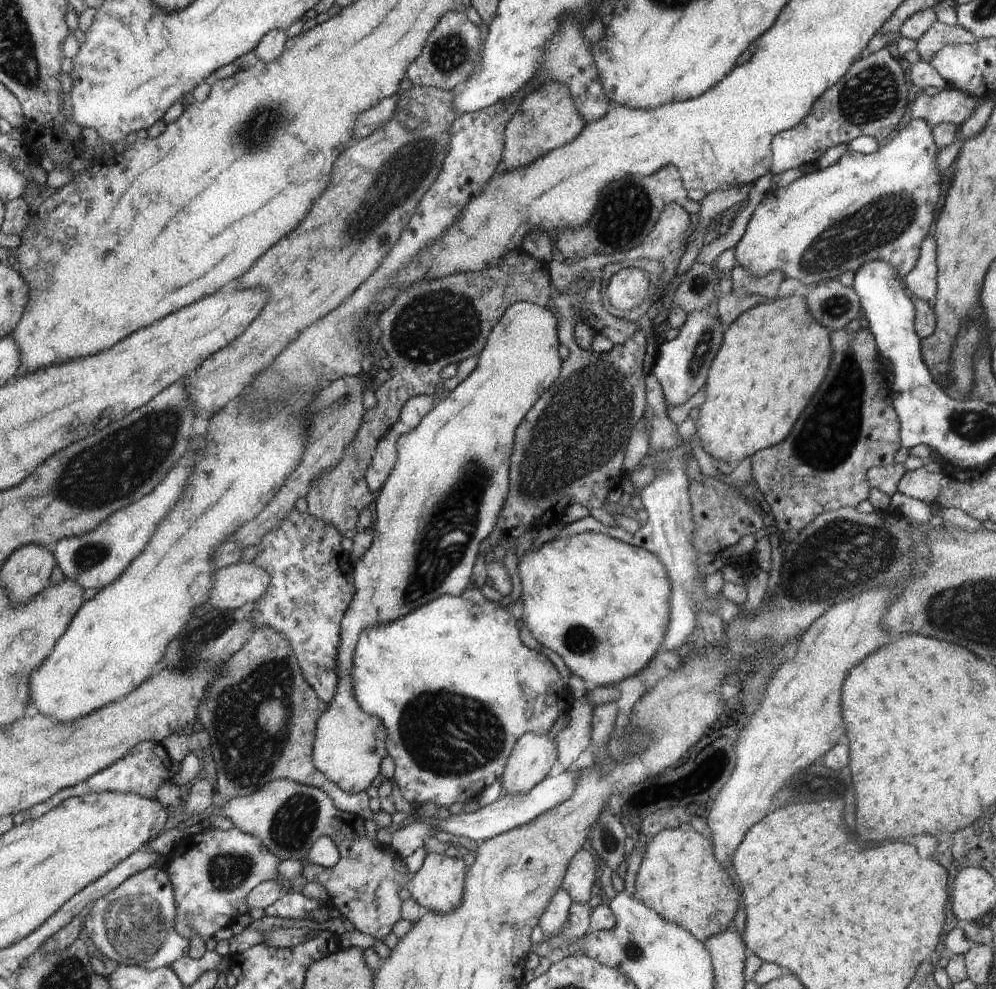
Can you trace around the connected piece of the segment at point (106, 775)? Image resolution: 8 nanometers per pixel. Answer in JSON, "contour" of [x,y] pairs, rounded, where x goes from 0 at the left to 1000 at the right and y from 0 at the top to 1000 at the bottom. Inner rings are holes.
{"contour":[[[142,749],[135,754],[127,764],[112,772],[109,777],[94,783],[87,789],[80,791],[71,797],[60,799],[54,803],[47,811],[35,814],[30,821],[32,828],[38,828],[47,823],[52,817],[59,815],[63,810],[73,806],[85,805],[91,802],[118,801],[118,802],[136,802],[143,806],[157,806],[157,799],[163,792],[173,787],[175,777],[172,772],[167,758],[161,751],[154,749]]]}

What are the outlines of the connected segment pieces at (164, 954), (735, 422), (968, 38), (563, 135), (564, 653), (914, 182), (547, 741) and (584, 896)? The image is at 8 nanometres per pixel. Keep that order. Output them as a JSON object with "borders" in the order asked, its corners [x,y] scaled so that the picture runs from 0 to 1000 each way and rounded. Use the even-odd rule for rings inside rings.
{"borders":[[[[150,877],[144,882],[135,884],[115,900],[96,910],[90,923],[84,928],[83,938],[96,959],[104,968],[115,971],[120,977],[139,977],[149,982],[171,978],[177,971],[190,965],[190,948],[181,945],[176,938],[178,924],[174,897],[165,880]]],[[[781,300],[748,314],[728,334],[723,355],[712,373],[709,404],[702,413],[703,422],[698,427],[703,451],[719,466],[738,471],[763,455],[783,449],[811,411],[815,398],[827,386],[833,358],[831,336],[811,317],[807,300]]],[[[941,21],[922,41],[920,53],[924,62],[934,64],[943,50],[951,46],[981,44],[983,39],[963,26],[951,26]]],[[[551,84],[538,89],[525,101],[519,115],[507,129],[504,170],[516,173],[531,168],[539,161],[574,145],[583,135],[587,124],[577,111],[571,92],[563,84]]],[[[586,538],[584,540],[576,540],[576,542],[560,543],[550,547],[540,556],[531,556],[523,563],[520,569],[520,580],[524,587],[524,617],[526,618],[526,630],[530,637],[534,639],[534,643],[548,655],[552,655],[554,659],[558,659],[562,665],[568,670],[572,680],[576,681],[580,687],[591,695],[606,694],[616,691],[622,691],[628,687],[635,685],[638,680],[645,678],[660,661],[665,645],[670,639],[670,629],[672,628],[671,608],[674,599],[674,590],[671,580],[665,568],[652,557],[643,555],[629,548],[613,544],[608,540],[600,540],[598,538]],[[538,635],[544,635],[544,639],[538,643]]],[[[915,120],[909,127],[902,129],[900,138],[891,141],[885,145],[883,151],[878,156],[865,156],[861,154],[850,153],[836,168],[828,172],[822,171],[820,174],[806,177],[799,183],[795,184],[789,190],[779,190],[772,192],[755,216],[750,235],[747,235],[745,241],[738,249],[739,251],[739,267],[751,273],[755,278],[763,280],[772,277],[773,275],[783,273],[788,277],[789,281],[802,283],[805,287],[816,290],[822,286],[829,286],[836,282],[842,282],[845,277],[854,276],[857,278],[866,268],[874,264],[887,264],[900,271],[901,277],[908,281],[920,269],[924,260],[925,250],[934,235],[934,229],[940,220],[940,210],[945,197],[945,183],[947,176],[943,173],[941,166],[941,157],[943,156],[942,148],[940,148],[935,129],[930,123],[921,120]]],[[[535,739],[520,746],[504,783],[504,803],[530,802],[551,785],[559,768],[559,753],[549,742]]],[[[588,859],[581,860],[571,873],[564,899],[570,902],[575,912],[590,913],[594,908],[594,896],[601,893],[600,880],[596,866]]]]}

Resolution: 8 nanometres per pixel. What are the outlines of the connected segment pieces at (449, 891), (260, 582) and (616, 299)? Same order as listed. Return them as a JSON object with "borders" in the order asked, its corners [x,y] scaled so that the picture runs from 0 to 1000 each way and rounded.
{"borders":[[[[447,862],[428,866],[424,878],[412,887],[410,898],[422,917],[452,923],[463,914],[468,874]]],[[[254,568],[217,575],[208,609],[220,617],[238,617],[257,610],[266,600],[270,583]]],[[[626,272],[612,281],[610,303],[618,312],[635,313],[645,307],[652,289],[652,279],[645,273]]]]}

